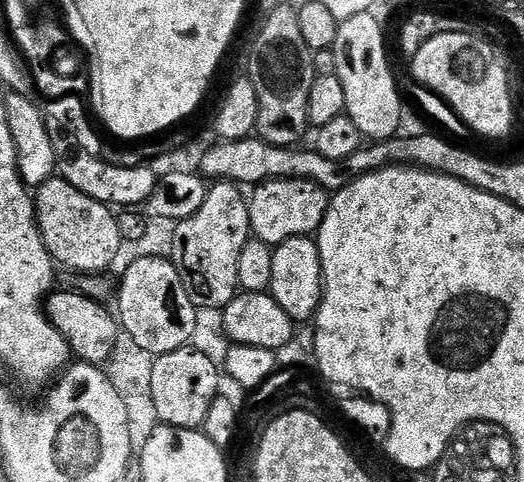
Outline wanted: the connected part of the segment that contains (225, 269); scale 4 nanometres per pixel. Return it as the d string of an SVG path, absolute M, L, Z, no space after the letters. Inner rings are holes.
M216 182L202 202L202 210L179 221L172 232L172 265L178 270L186 286L186 294L197 310L222 310L238 295L238 257L242 246L252 236L248 200L241 189L231 182Z

